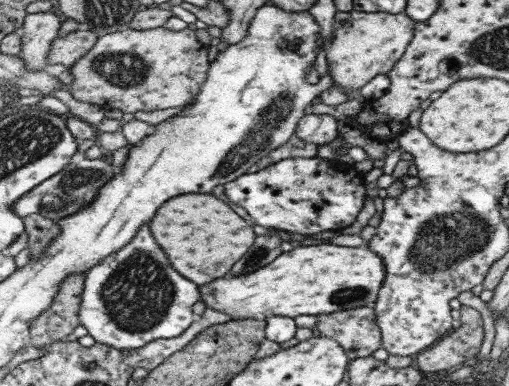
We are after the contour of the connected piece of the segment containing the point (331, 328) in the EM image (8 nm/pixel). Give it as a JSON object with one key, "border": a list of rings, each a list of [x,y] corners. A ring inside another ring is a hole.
{"border":[[[372,307],[316,316],[314,333],[338,342],[348,359],[367,357],[381,347],[380,331]]]}

